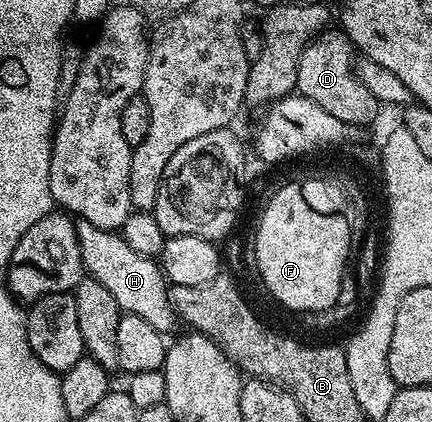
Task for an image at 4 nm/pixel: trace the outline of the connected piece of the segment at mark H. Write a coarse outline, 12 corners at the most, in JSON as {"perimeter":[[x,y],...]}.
{"perimeter":[[76,222],[88,276],[122,313],[169,335],[179,318],[158,262],[120,232]]}

